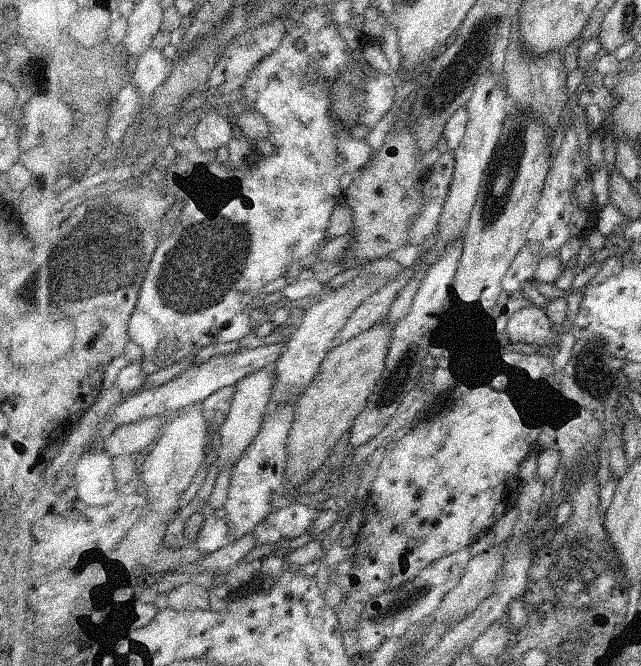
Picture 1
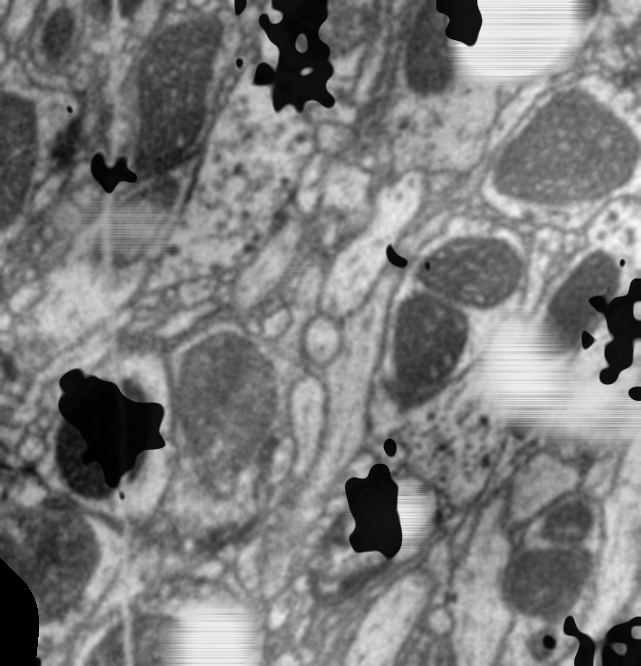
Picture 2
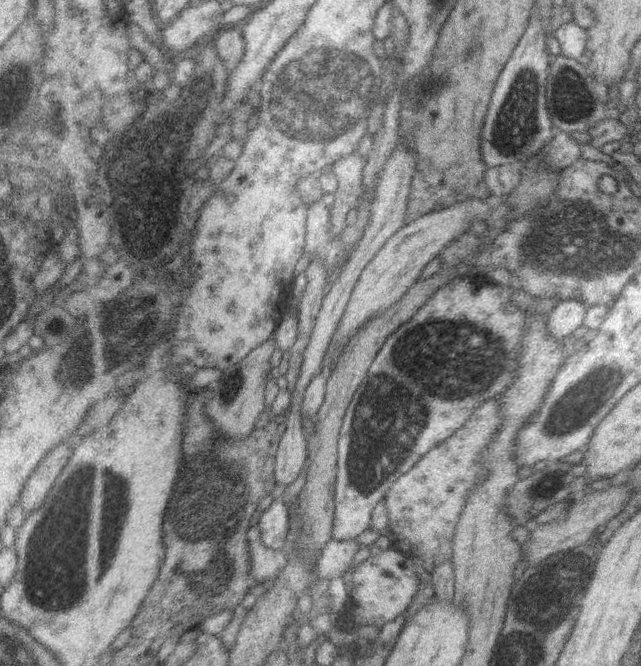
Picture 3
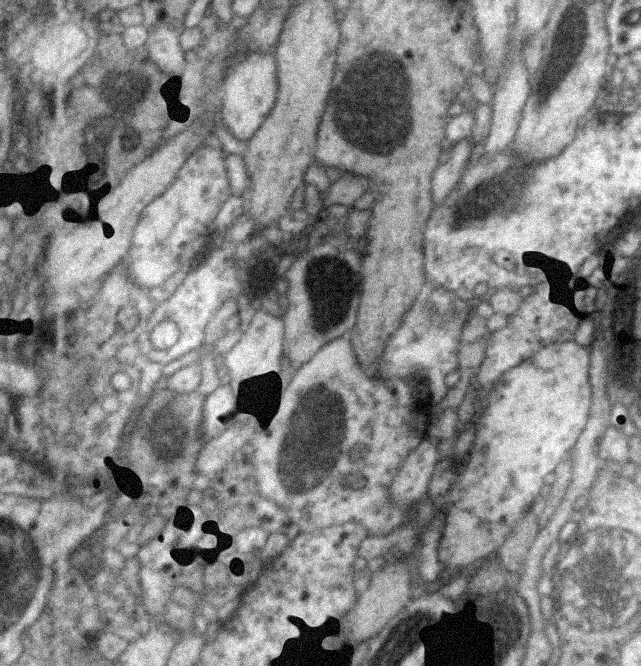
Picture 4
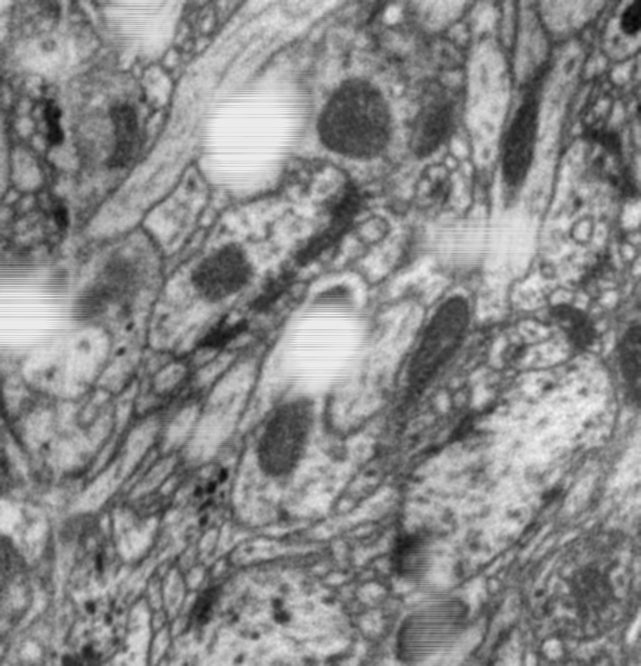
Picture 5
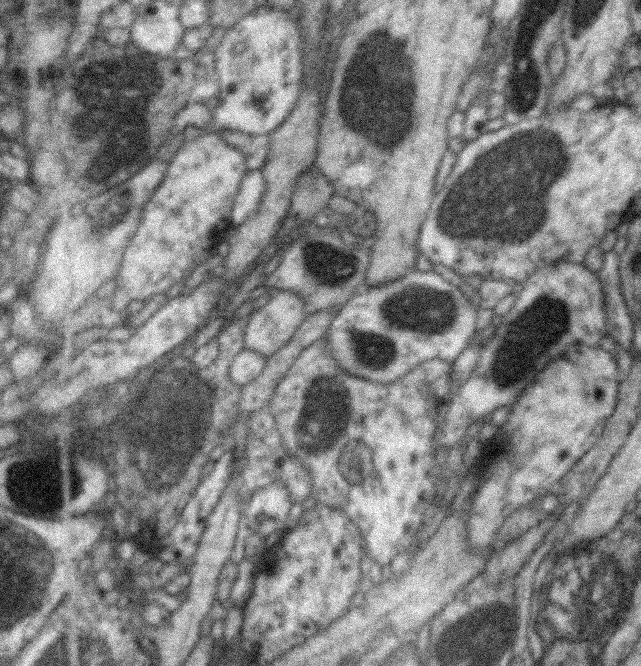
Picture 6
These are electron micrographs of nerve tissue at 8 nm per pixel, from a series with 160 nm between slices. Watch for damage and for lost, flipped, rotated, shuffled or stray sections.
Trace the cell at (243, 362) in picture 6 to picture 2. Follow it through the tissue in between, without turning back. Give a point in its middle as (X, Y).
(324, 337)

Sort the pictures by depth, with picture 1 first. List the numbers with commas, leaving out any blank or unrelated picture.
1, 5, 4, 6, 2, 3

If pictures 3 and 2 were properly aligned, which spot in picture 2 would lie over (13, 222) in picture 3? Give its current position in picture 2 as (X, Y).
(53, 111)

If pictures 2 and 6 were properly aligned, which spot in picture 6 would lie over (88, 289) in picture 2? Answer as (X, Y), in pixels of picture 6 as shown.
(51, 313)

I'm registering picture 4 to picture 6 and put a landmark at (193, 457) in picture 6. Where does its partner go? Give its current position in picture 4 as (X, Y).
(183, 476)

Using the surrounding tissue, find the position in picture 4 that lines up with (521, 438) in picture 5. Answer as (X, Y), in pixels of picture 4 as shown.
(503, 440)

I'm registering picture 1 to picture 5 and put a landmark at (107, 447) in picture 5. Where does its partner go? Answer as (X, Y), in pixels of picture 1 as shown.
(88, 420)

